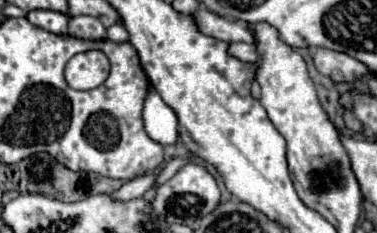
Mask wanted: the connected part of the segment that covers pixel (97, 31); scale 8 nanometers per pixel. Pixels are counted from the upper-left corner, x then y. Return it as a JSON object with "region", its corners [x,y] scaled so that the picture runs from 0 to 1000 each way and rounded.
{"region":[[[191,69],[180,86],[180,146],[228,172],[271,172],[281,163],[281,120],[249,69]]]}

